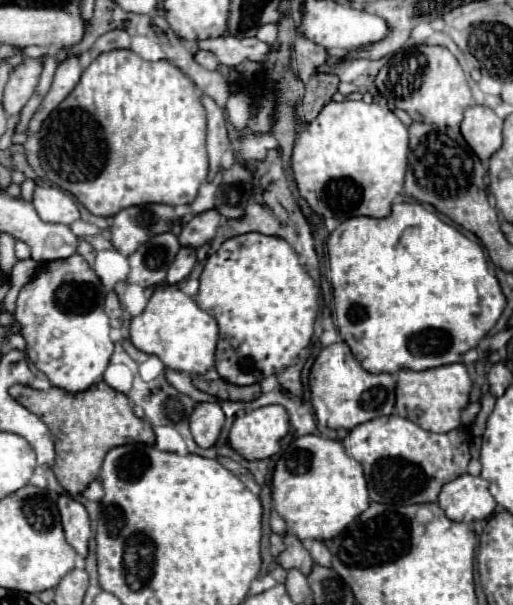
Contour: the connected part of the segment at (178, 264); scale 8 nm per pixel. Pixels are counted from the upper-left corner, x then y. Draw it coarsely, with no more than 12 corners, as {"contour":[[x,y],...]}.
{"contour":[[180,248],[166,282],[178,284],[196,264],[196,250]]}

